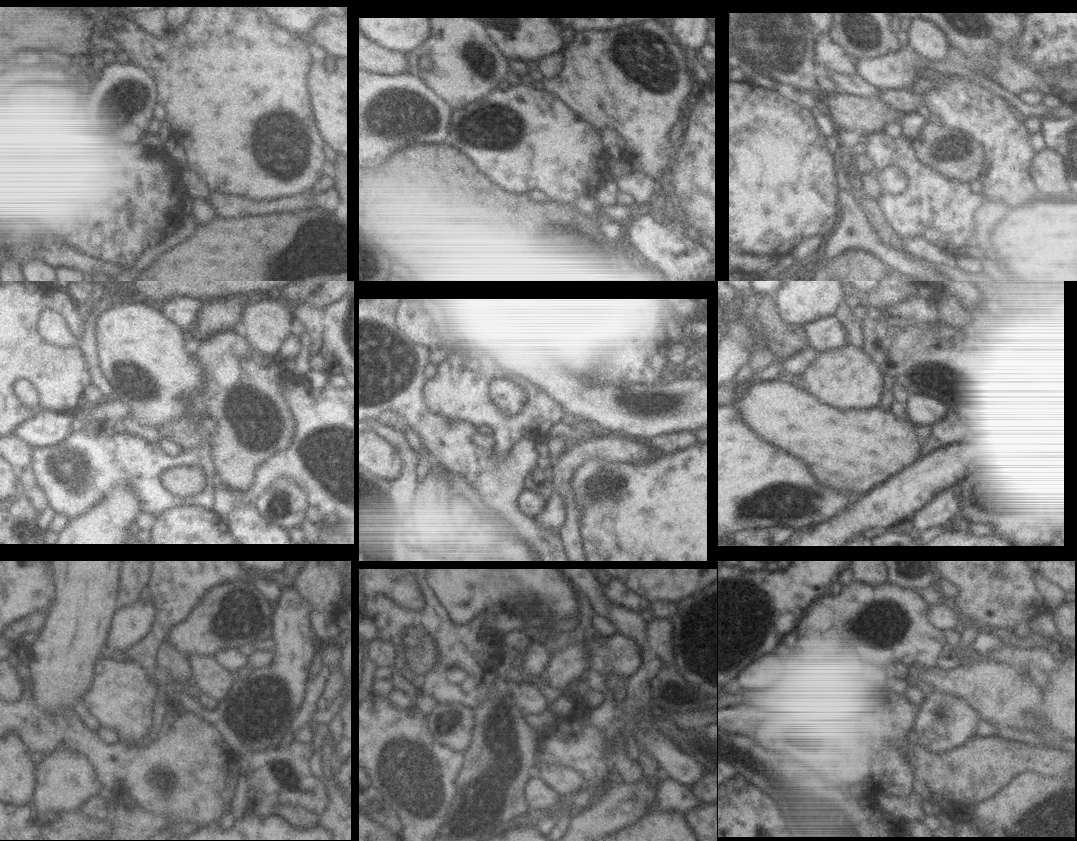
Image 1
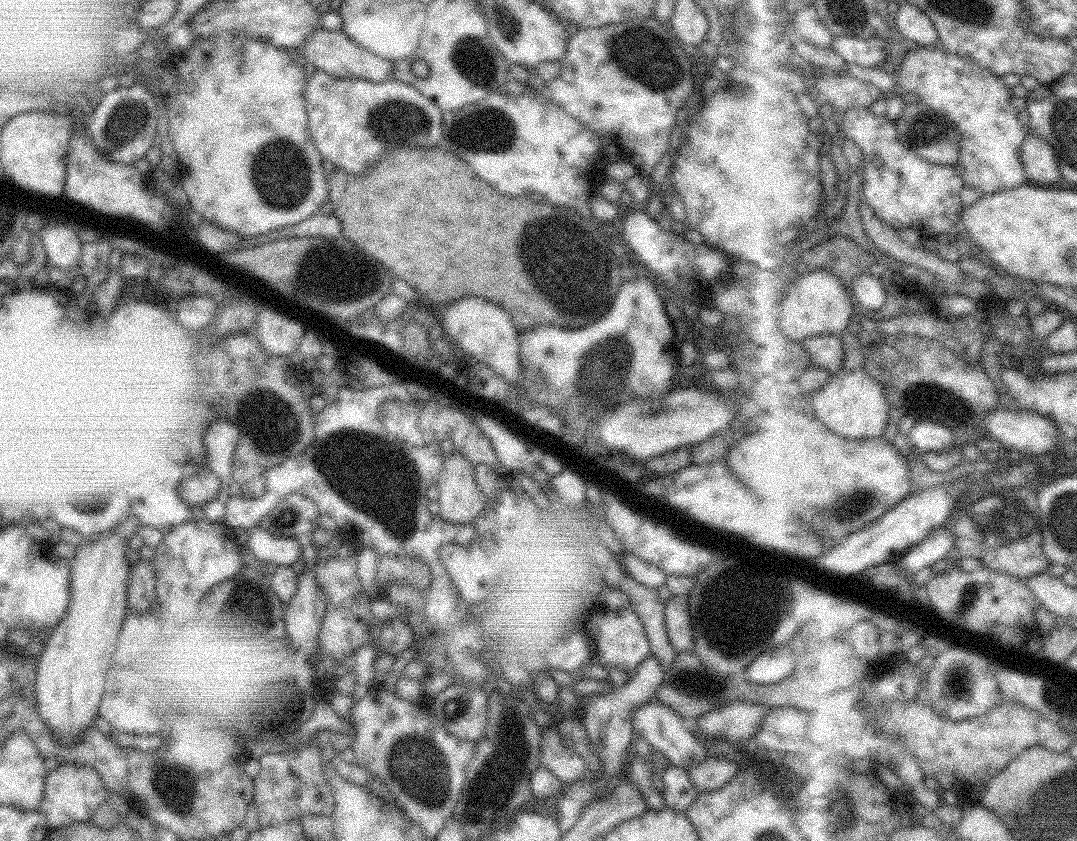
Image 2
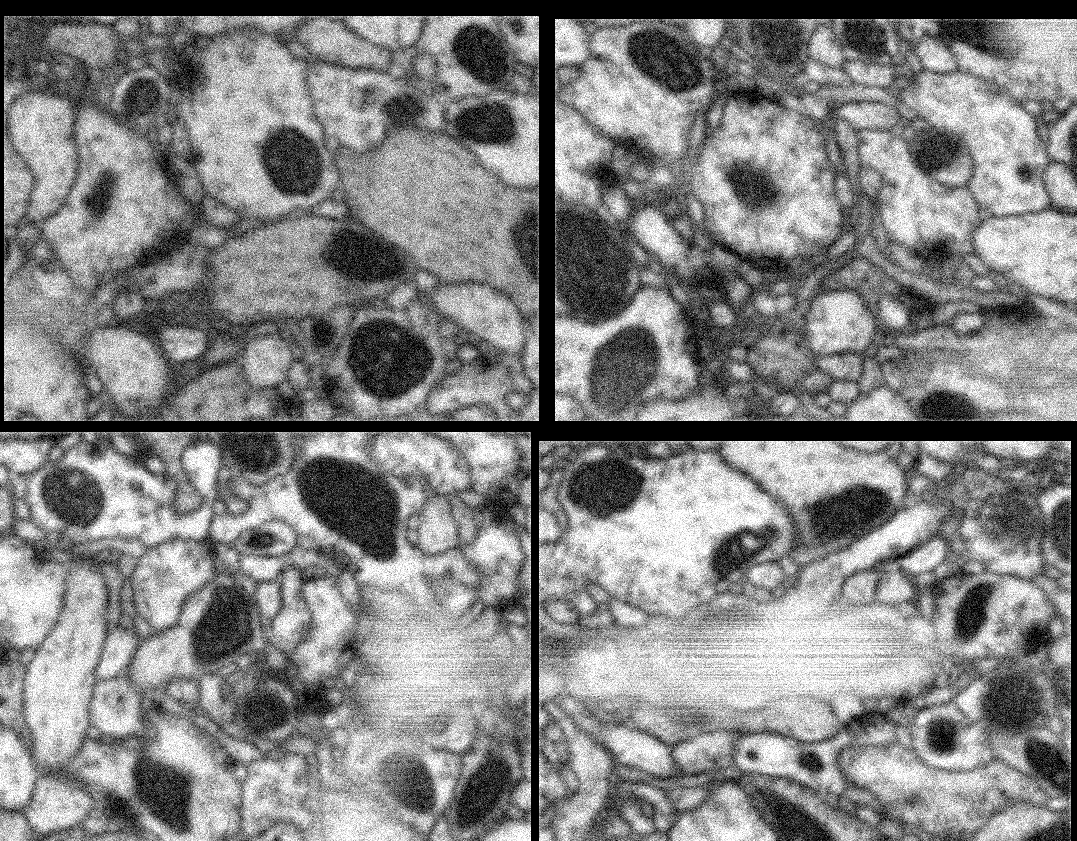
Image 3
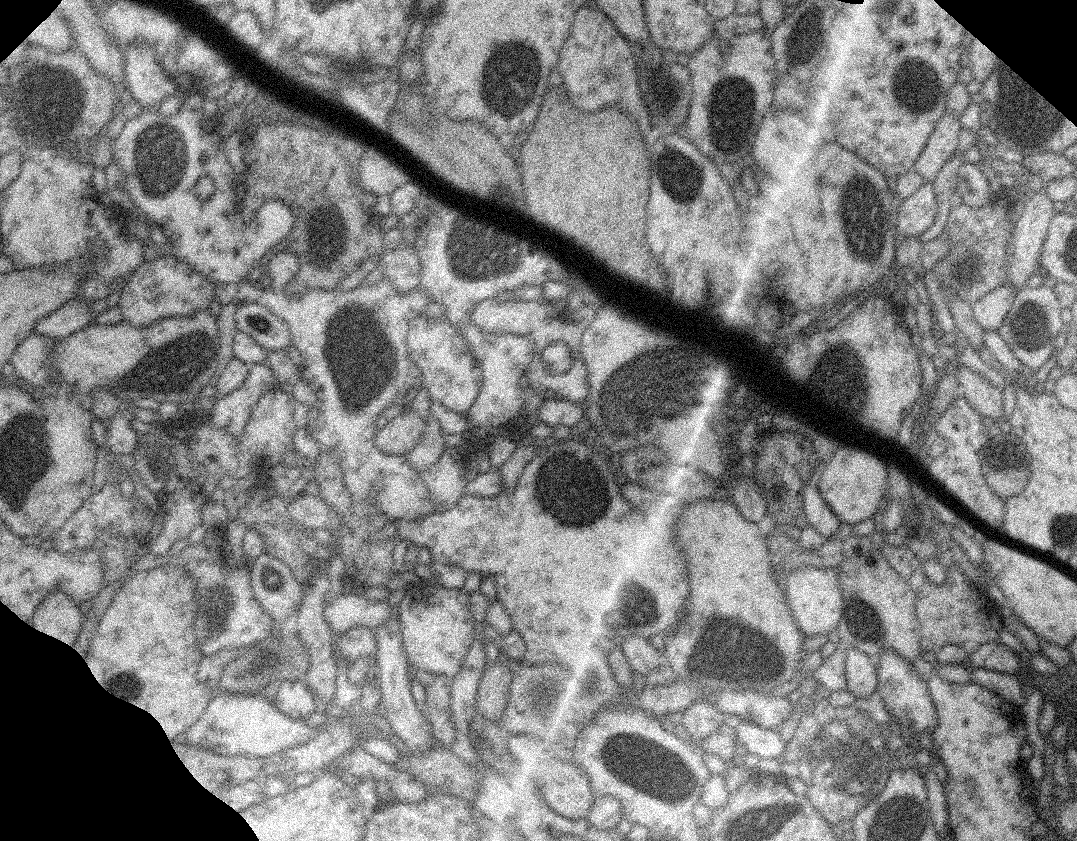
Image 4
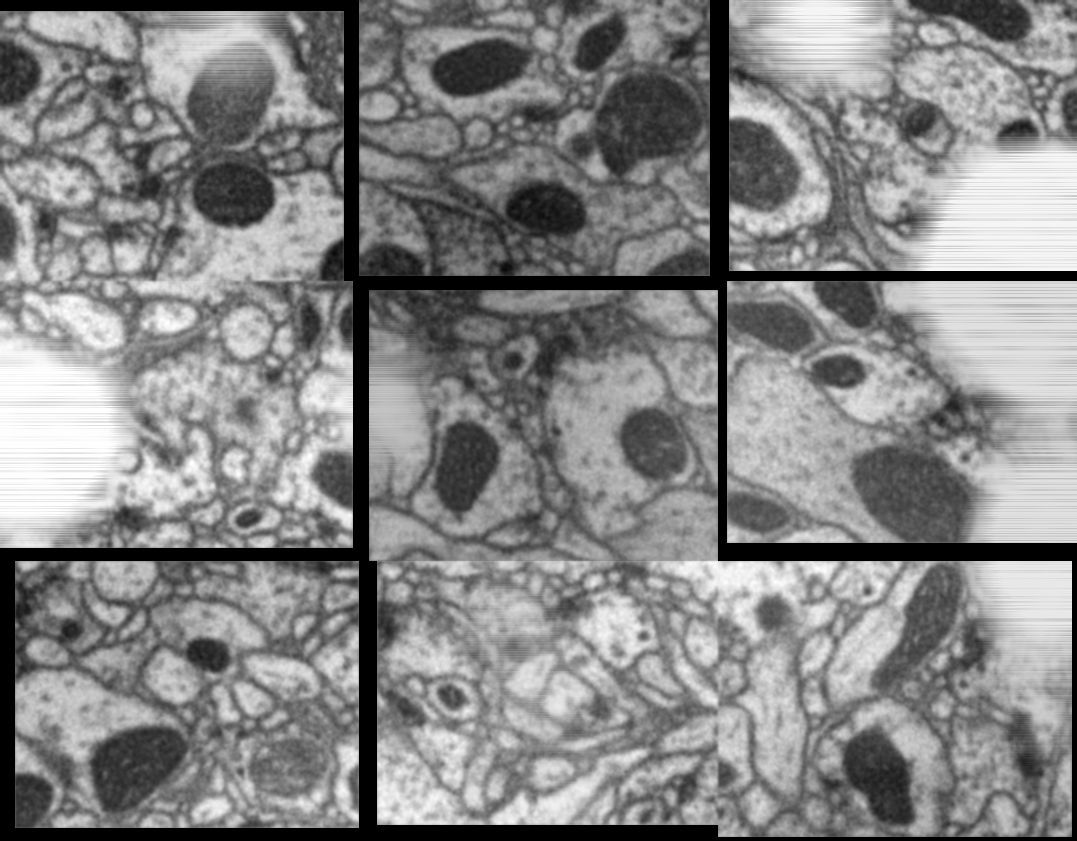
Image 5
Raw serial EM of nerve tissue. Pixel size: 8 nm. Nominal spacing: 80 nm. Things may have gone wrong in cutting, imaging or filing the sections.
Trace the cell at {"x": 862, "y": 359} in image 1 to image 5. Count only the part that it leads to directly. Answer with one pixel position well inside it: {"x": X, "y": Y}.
{"x": 176, "y": 681}

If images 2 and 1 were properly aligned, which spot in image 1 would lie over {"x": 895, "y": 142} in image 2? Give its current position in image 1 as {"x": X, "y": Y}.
{"x": 909, "y": 160}

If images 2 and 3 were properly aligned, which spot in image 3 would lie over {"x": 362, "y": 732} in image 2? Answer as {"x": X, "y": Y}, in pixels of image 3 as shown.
{"x": 348, "y": 743}

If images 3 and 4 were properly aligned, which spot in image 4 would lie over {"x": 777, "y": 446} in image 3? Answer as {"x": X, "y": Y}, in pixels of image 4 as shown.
{"x": 738, "y": 552}

